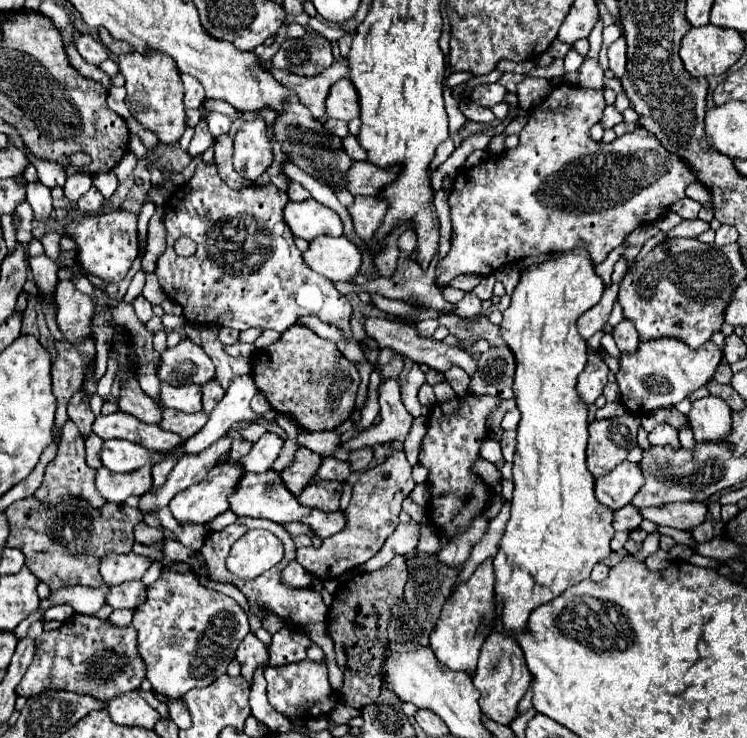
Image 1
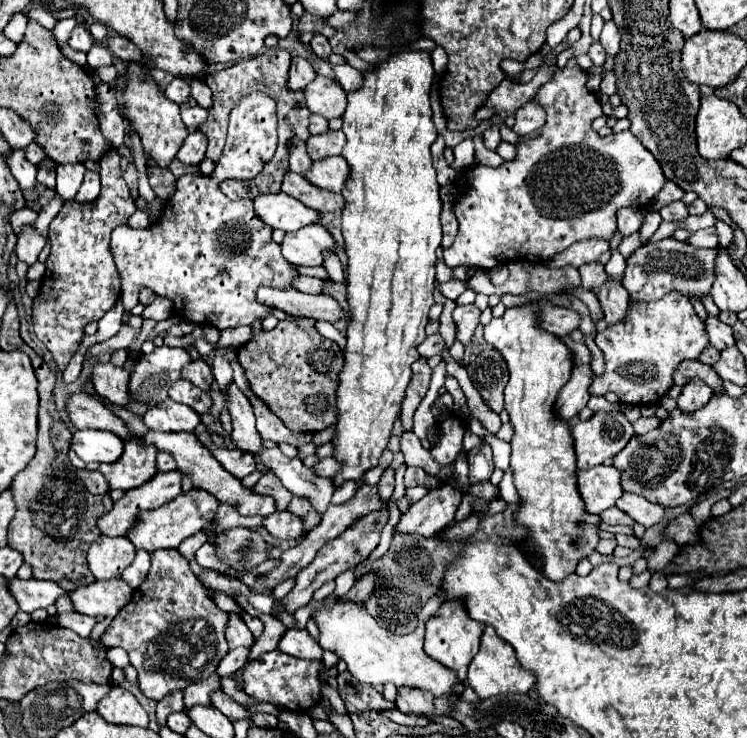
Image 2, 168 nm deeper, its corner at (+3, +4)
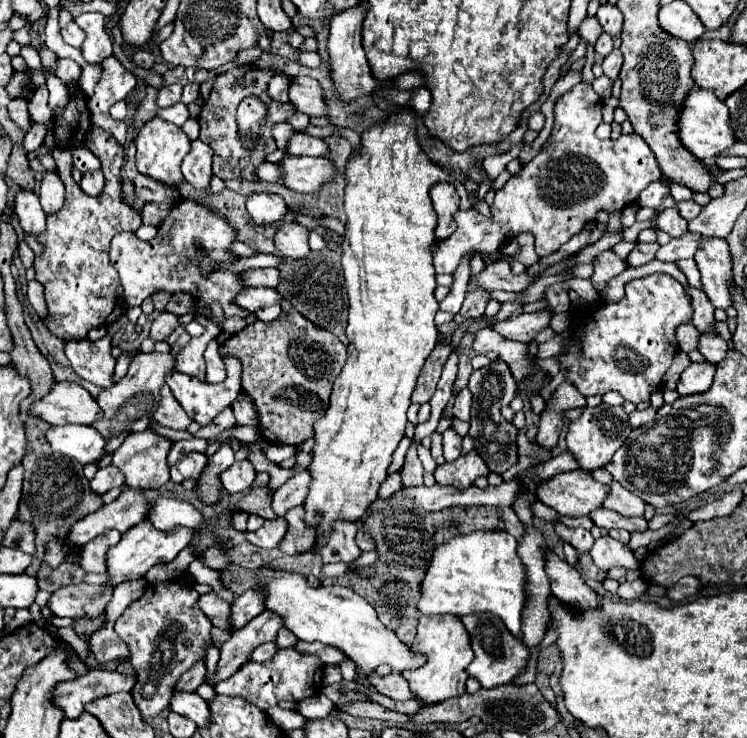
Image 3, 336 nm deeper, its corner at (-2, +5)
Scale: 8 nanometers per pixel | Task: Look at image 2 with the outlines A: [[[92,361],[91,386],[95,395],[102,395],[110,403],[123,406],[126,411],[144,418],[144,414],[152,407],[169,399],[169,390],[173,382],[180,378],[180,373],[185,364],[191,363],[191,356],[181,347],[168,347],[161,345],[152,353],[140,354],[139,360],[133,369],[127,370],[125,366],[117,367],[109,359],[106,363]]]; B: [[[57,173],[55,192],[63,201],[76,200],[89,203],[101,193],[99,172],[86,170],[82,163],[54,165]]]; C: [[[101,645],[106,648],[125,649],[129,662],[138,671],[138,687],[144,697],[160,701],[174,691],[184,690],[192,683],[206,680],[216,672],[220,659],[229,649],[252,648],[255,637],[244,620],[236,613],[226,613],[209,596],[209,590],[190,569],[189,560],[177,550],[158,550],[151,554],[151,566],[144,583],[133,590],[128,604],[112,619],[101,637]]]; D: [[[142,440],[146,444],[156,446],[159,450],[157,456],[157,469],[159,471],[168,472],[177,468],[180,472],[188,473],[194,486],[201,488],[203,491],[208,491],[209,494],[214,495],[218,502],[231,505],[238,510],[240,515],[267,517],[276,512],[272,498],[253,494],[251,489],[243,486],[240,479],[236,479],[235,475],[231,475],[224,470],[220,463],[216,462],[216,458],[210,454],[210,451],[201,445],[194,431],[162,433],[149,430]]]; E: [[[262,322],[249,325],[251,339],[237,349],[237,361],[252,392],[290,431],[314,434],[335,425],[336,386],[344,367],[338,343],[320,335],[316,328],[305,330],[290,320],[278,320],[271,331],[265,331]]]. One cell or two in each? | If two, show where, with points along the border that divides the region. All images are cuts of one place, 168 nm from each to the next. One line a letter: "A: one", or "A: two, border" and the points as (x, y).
A: two, border (129, 370), (127, 383), (128, 399), (122, 405)
B: two, border (85, 169), (81, 183), (73, 196), (74, 199)
C: two, border (227, 613), (224, 637), (229, 648)
D: two, border (159, 451), (168, 451), (172, 455), (177, 467)
E: one

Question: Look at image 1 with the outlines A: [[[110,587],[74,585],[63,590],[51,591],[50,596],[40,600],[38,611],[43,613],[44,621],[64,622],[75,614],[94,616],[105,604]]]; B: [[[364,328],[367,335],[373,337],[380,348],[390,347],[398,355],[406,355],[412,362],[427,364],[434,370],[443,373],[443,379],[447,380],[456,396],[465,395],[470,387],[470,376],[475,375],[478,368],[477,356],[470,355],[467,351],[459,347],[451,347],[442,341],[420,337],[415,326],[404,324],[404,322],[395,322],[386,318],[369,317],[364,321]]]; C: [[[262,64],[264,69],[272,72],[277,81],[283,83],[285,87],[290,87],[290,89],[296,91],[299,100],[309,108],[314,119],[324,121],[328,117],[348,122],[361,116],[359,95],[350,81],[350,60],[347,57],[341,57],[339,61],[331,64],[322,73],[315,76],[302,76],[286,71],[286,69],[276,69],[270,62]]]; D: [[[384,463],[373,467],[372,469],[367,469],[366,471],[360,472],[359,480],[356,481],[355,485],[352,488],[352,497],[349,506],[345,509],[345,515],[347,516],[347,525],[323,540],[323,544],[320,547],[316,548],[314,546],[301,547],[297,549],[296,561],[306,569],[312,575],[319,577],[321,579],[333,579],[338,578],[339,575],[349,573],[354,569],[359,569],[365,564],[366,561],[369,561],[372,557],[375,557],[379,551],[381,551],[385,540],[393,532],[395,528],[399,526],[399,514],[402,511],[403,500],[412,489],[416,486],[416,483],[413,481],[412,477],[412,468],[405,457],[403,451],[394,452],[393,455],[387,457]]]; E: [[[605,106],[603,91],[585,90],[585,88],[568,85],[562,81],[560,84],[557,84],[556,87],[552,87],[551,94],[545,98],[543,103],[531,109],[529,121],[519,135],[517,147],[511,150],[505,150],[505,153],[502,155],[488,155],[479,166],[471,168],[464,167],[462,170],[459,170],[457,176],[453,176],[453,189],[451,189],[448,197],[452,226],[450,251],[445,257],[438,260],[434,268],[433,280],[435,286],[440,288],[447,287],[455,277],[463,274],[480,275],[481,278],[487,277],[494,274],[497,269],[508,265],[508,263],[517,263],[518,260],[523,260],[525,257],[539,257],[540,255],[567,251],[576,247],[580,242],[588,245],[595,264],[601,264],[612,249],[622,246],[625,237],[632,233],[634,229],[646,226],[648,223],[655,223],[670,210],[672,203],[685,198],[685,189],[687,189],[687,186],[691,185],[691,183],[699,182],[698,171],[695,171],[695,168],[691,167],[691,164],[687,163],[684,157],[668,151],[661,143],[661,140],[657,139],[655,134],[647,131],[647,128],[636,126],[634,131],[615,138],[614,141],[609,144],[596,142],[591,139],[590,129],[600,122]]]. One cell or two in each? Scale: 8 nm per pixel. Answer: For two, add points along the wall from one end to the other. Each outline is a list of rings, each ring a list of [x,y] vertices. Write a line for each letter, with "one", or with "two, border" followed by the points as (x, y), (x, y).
A: two, border (42, 612), (55, 604), (65, 603), (76, 613)
B: two, border (443, 373), (451, 366), (456, 365), (469, 376)
C: two, border (349, 78), (341, 78), (328, 90), (325, 100), (325, 114), (327, 116)
D: one
E: one

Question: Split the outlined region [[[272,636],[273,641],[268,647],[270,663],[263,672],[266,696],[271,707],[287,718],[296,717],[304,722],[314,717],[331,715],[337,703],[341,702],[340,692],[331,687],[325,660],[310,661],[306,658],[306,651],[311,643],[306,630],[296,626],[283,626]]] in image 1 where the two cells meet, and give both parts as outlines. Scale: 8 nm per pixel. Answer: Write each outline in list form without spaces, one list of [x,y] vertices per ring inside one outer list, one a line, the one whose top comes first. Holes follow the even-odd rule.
[[[283,626],[272,636],[273,641],[268,647],[268,666],[284,667],[306,658],[306,651],[311,643],[306,630],[296,626]]]
[[[308,658],[284,667],[265,667],[266,696],[271,707],[287,718],[296,717],[304,722],[314,717],[331,715],[341,698],[340,692],[331,687],[327,668],[325,660],[310,661]]]

